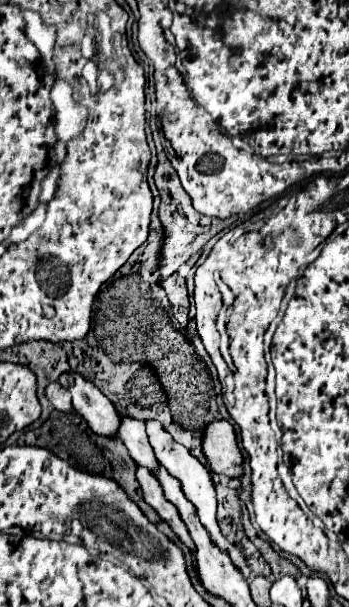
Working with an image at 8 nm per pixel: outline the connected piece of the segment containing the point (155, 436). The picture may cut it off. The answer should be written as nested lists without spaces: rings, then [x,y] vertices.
[[[146,419],[146,433],[148,433],[148,439],[150,439],[150,445],[152,445],[152,449],[154,449],[156,459],[168,469],[168,473],[170,473],[172,477],[176,477],[176,479],[182,483],[182,489],[184,489],[188,501],[194,503],[202,525],[204,525],[204,527],[208,529],[208,533],[212,535],[212,541],[214,541],[220,549],[224,549],[224,551],[230,553],[230,559],[234,561],[234,565],[238,565],[238,569],[242,569],[244,577],[248,579],[248,577],[250,577],[250,569],[248,569],[248,565],[246,565],[242,553],[240,553],[230,541],[226,541],[226,539],[222,537],[220,529],[218,529],[218,521],[216,521],[216,487],[214,487],[212,475],[210,475],[210,469],[204,467],[186,447],[182,447],[180,443],[176,443],[176,441],[172,439],[172,435],[170,435],[156,419]]]

